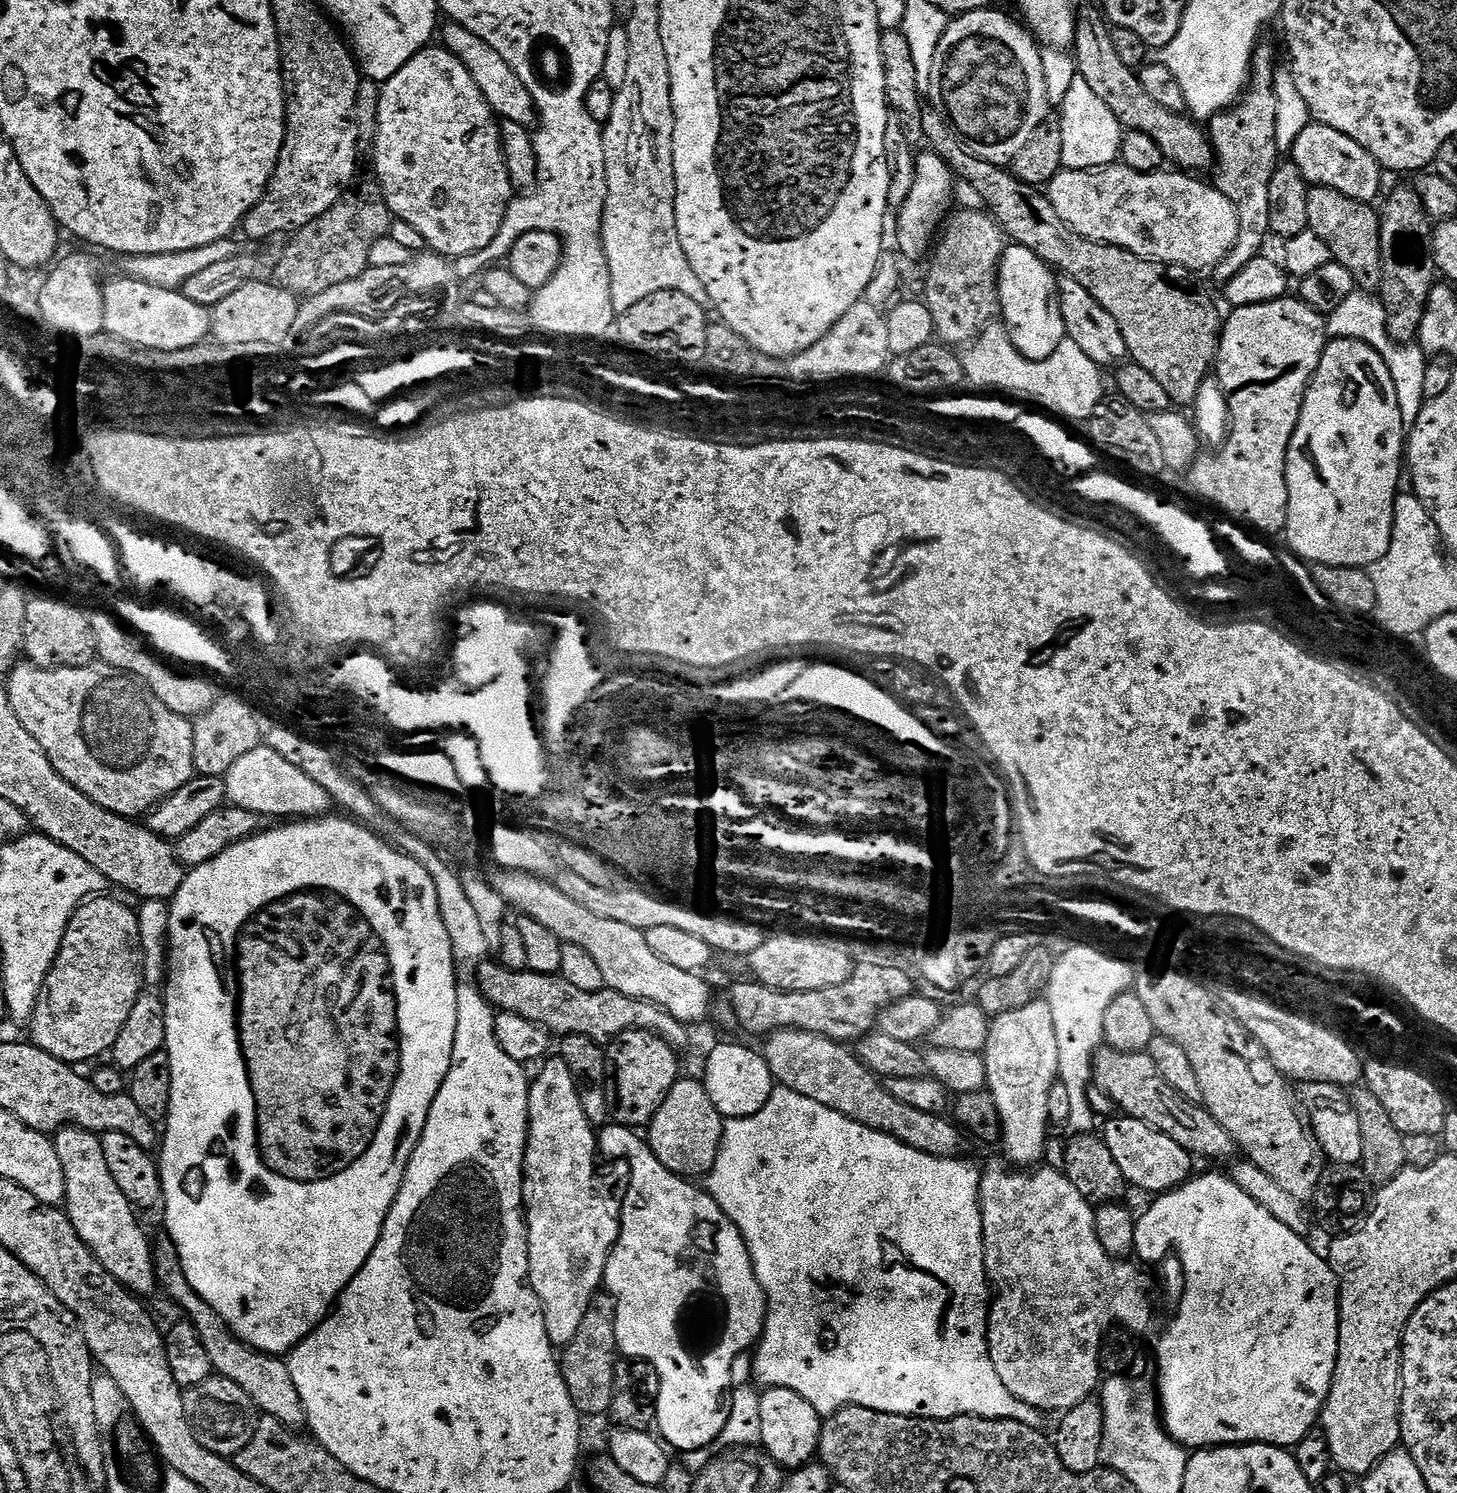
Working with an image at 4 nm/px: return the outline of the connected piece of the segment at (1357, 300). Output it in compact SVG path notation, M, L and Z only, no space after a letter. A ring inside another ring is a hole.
M1357 290L1350 294L1350 298L1326 316L1326 332L1332 340L1360 340L1370 346L1386 362L1390 370L1390 378L1394 378L1394 386L1398 394L1398 410L1402 410L1402 422L1411 426L1418 422L1418 414L1426 403L1422 394L1422 386L1426 383L1426 370L1430 363L1419 344L1398 344L1390 338L1386 326L1386 310L1382 302L1371 291Z

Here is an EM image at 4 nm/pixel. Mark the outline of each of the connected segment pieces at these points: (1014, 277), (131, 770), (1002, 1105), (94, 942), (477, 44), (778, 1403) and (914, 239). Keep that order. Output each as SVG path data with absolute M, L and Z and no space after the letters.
M1009 243L1000 259L996 289L1000 299L999 319L1018 354L1028 360L1050 358L1050 354L1054 354L1054 350L1058 350L1060 343L1066 339L1058 280L1053 269L1040 261L1033 252L1026 250L1026 246Z
M20 662L11 672L7 673L6 680L8 680L6 687L10 706L14 710L14 714L18 714L18 722L22 722L22 726L26 726L26 730L30 730L30 734L36 739L38 746L42 746L46 758L50 758L54 770L58 770L58 774L62 778L66 778L66 782L70 782L70 786L82 790L82 794L86 794L86 798L90 798L90 802L119 816L144 818L165 796L174 794L174 790L182 790L182 786L186 786L186 782L190 782L196 776L193 721L189 717L174 714L172 710L166 710L166 706L162 706L162 702L158 702L158 698L149 688L144 687L139 680L129 676L127 672L120 672L114 666L99 662L93 662L81 668L39 668L37 664Z
M1047 999L1035 1000L1022 1006L1022 1010L1010 1010L1010 1014L995 1017L989 1023L988 1041L982 1055L988 1079L986 1091L994 1098L994 1106L998 1106L1000 1115L1003 1155L1009 1165L1031 1169L1043 1161L1040 1159L1044 1156L1050 1129L1046 1102L1050 1102L1050 1090L1058 1082L1058 1034L1054 1034L1054 1018L1050 1014Z
M100 894L85 900L68 921L62 946L38 994L32 1015L31 1043L46 1050L46 1054L73 1066L96 1060L103 1052L104 1055L111 1053L114 1042L118 1042L118 1034L122 1034L122 1026L126 1026L126 1018L130 1018L130 1010L134 1010L134 1002L138 1002L145 987L138 918L131 907L128 909L122 901L111 900L110 897L108 894Z
M448 22L445 25L445 28L443 25L439 29L439 43L447 52L454 54L454 58L458 58L458 62L462 62L462 66L466 66L466 70L470 70L470 78L474 78L474 82L478 82L478 90L482 90L486 102L492 107L492 111L496 113L497 117L501 121L509 120L515 124L535 125L538 117L534 98L530 94L530 90L526 90L526 86L520 81L518 74L514 74L514 70L510 70L510 66L506 66L506 58L502 58L502 54L498 54L498 50L494 50L494 46L482 42L482 38L478 38L478 34L470 34L470 30L466 30L460 24Z
M769 1388L761 1395L763 1451L785 1470L802 1468L813 1463L820 1451L820 1426L822 1418L802 1394L785 1388Z
M924 150L924 153L921 151L917 155L914 187L910 190L910 198L906 198L906 202L898 210L897 216L900 217L896 220L896 244L900 247L901 257L904 255L908 260L916 260L919 256L929 255L949 215L948 207L953 207L954 204L953 181L947 162L937 152Z

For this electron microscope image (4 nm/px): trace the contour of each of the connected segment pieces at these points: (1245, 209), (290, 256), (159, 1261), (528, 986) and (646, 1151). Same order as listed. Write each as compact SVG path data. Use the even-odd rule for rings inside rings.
M1261 43L1256 51L1252 53L1252 71L1250 79L1246 85L1246 91L1231 108L1225 108L1218 115L1207 121L1206 131L1208 139L1212 141L1212 151L1214 153L1214 173L1216 180L1214 186L1222 195L1230 200L1234 210L1238 212L1238 242L1226 254L1226 258L1221 264L1216 265L1214 275L1220 282L1227 282L1246 266L1254 257L1261 255L1264 239L1269 239L1270 233L1270 178L1274 170L1278 167L1278 149L1276 147L1276 74L1277 65L1275 60L1276 52L1270 45Z
M345 194L333 211L314 218L306 227L291 237L276 264L274 282L279 288L292 292L298 298L307 298L339 286L350 278L358 278L362 270L370 267L368 255L374 242L389 235L394 217L383 199Z
M160 1234L160 1237L155 1237L154 1251L152 1254L152 1261L154 1262L154 1270L156 1271L156 1279L159 1287L164 1288L164 1292L173 1300L174 1303L180 1304L183 1315L194 1326L194 1330L198 1330L198 1338L202 1342L202 1347L206 1350L206 1355L210 1358L210 1366L213 1373L218 1376L224 1376L230 1382L234 1382L238 1386L242 1386L242 1390L246 1390L246 1394L254 1401L257 1409L263 1415L270 1418L278 1418L278 1422L282 1422L286 1427L293 1430L303 1429L306 1424L306 1417L304 1415L304 1407L302 1406L302 1398L298 1398L298 1386L294 1386L294 1378L290 1378L290 1370L287 1363L283 1359L266 1356L263 1352L256 1352L250 1345L243 1344L237 1336L232 1335L228 1331L228 1327L220 1321L220 1316L215 1310L210 1307L206 1302L202 1302L202 1298L190 1286L190 1282L186 1282L184 1271L180 1265L178 1258L178 1250L174 1246L174 1242L167 1234Z
M499 962L481 963L479 972L476 973L476 983L484 998L492 1005L493 1009L510 1014L518 1014L530 1022L534 1022L538 1027L545 1028L553 1037L563 1038L565 1036L585 1036L601 1046L617 1040L624 1032L652 1032L655 1036L660 1036L670 1047L683 1050L688 1044L689 1025L678 1022L674 1014L662 1010L662 1006L654 1006L654 1002L646 1002L638 998L626 998L626 994L618 994L611 988L605 986L600 992L586 993L585 990L578 990L570 985L559 974L547 976L537 972L515 972L505 968Z
M609 1122L599 1129L598 1132L598 1148L601 1153L604 1152L608 1156L613 1156L616 1160L625 1160L628 1163L628 1193L624 1196L624 1209L619 1209L618 1219L620 1221L620 1237L618 1242L612 1245L612 1252L608 1255L608 1265L604 1271L603 1287L606 1289L607 1295L611 1296L616 1303L616 1346L617 1349L625 1357L634 1360L644 1360L647 1364L652 1364L654 1370L660 1379L660 1393L658 1394L658 1402L656 1403L656 1423L655 1427L660 1428L659 1435L662 1440L671 1446L677 1453L688 1451L696 1451L702 1447L708 1447L716 1442L719 1435L722 1434L723 1427L726 1426L729 1409L729 1397L734 1385L732 1382L732 1367L737 1356L745 1355L749 1350L757 1347L760 1335L764 1332L764 1319L768 1313L768 1300L764 1297L762 1286L758 1282L758 1274L754 1274L754 1266L750 1258L750 1250L748 1249L748 1241L742 1238L742 1234L738 1230L738 1226L734 1226L734 1222L730 1222L730 1218L726 1218L726 1214L722 1210L722 1206L718 1206L718 1202L714 1202L714 1198L703 1187L695 1188L691 1179L683 1176L676 1176L666 1168L655 1157L649 1143L643 1135L637 1134L633 1129L627 1128L625 1124ZM699 1292L713 1292L718 1294L719 1298L727 1301L726 1332L721 1334L722 1342L720 1348L712 1352L709 1359L703 1362L694 1362L689 1360L689 1355L680 1352L679 1347L675 1345L675 1336L678 1334L677 1315L680 1312L684 1301L688 1301L690 1296Z

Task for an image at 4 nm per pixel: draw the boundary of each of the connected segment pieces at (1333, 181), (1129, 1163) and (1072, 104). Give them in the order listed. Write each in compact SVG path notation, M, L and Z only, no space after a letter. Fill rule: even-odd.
M1309 122L1306 130L1298 134L1298 142L1294 142L1290 150L1290 160L1298 166L1302 178L1309 186L1338 190L1338 194L1346 194L1346 198L1354 198L1363 204L1372 204L1375 196L1381 195L1382 169L1374 154L1370 154L1370 150L1362 150L1354 138L1338 134L1334 126Z
M1123 1114L1117 1115L1117 1117L1117 1120L1112 1120L1105 1126L1104 1132L1102 1128L1102 1139L1106 1142L1110 1154L1114 1154L1114 1162L1118 1162L1118 1170L1122 1170L1125 1181L1131 1187L1133 1184L1134 1187L1141 1188L1144 1192L1163 1194L1171 1192L1173 1188L1183 1184L1193 1175L1193 1157L1189 1156L1186 1150L1182 1150L1182 1146L1178 1146L1178 1142L1174 1142L1174 1138L1146 1126L1146 1122L1138 1122L1134 1118Z
M1079 74L1074 78L1065 101L1059 105L1058 119L1062 126L1062 158L1064 168L1086 169L1093 171L1097 168L1107 167L1119 159L1120 146L1124 137L1124 129L1117 118L1106 107L1086 80Z

